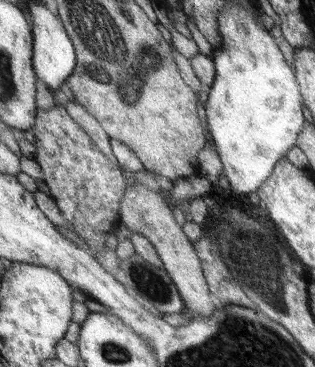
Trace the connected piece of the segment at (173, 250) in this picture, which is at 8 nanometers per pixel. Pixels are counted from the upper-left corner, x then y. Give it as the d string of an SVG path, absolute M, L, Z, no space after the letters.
M139 184L130 186L126 191L126 196L122 201L120 213L121 221L127 226L131 233L143 234L149 238L158 250L159 256L163 259L163 270L169 275L171 282L176 286L183 304L194 315L212 315L218 304L213 304L211 300L217 300L205 284L205 275L202 273L202 266L199 266L198 254L193 252L193 247L188 238L183 236L182 228L177 226L173 220L169 203L163 200L162 191L149 190Z

